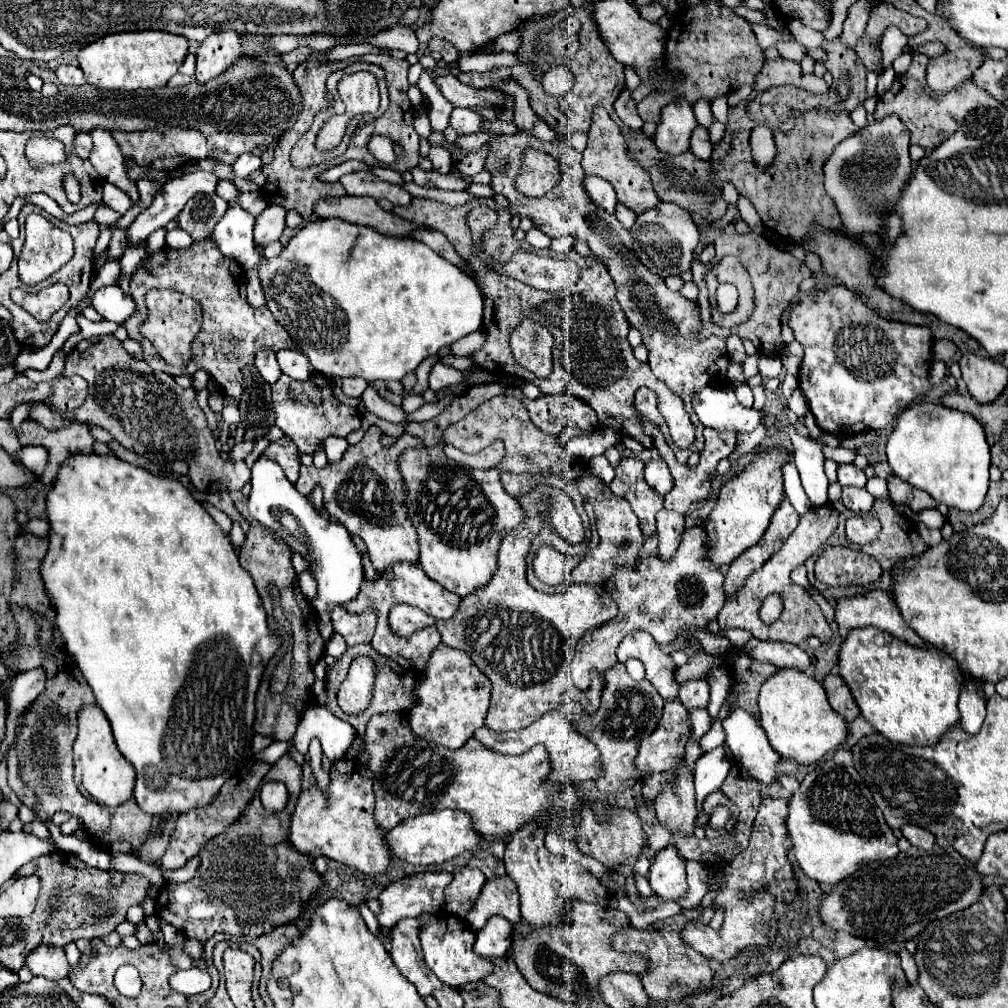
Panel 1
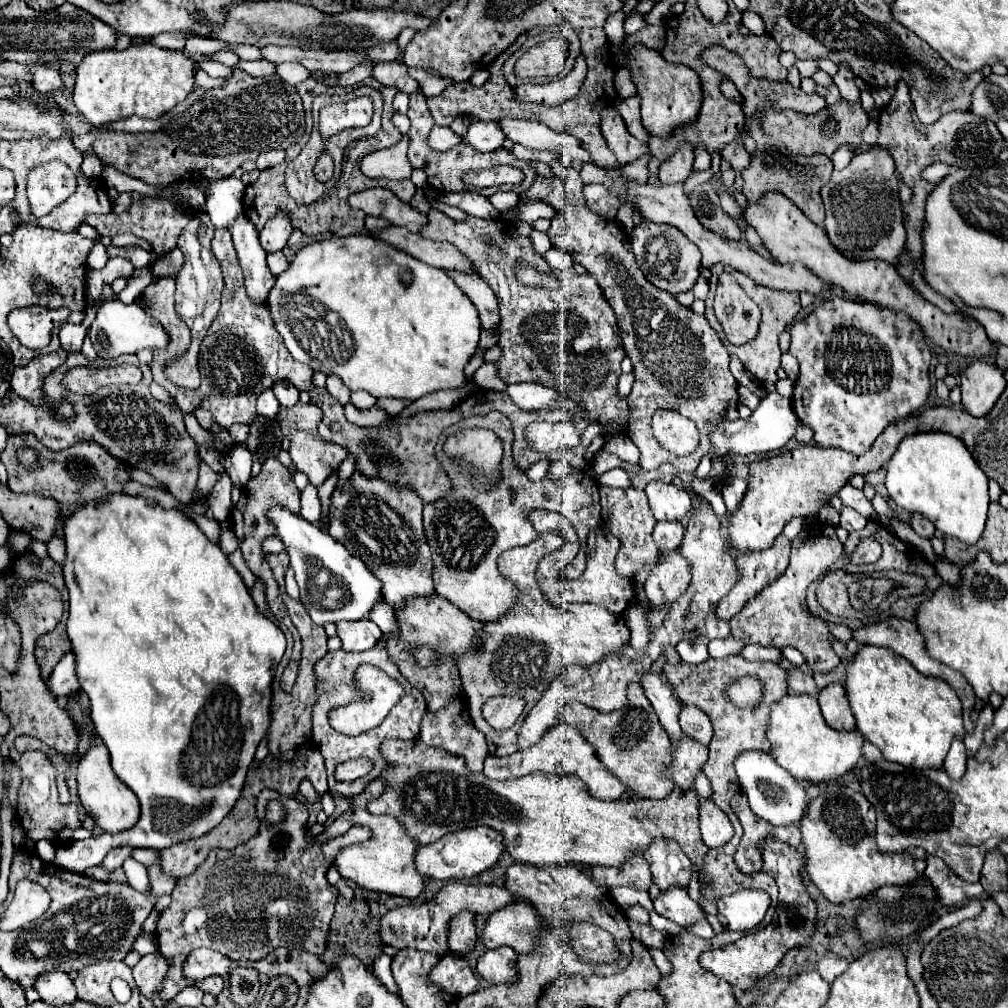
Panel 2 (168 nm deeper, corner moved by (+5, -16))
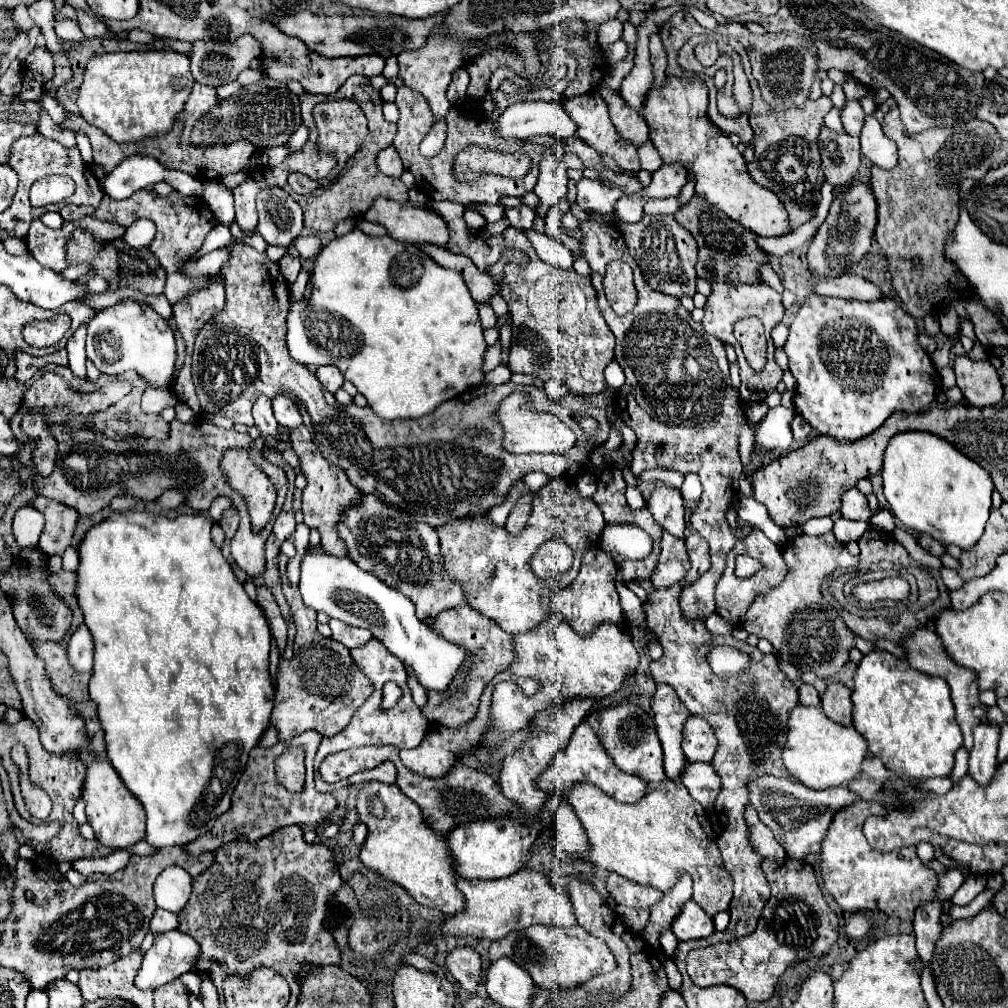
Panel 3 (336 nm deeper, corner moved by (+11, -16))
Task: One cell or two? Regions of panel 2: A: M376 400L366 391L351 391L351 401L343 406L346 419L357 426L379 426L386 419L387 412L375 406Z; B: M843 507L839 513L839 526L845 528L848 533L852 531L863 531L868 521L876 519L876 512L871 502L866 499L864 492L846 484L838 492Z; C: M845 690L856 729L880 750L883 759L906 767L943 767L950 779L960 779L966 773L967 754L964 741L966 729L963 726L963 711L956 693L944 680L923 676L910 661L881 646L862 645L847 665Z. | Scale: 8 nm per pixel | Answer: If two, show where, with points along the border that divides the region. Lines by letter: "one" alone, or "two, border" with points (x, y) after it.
A: two, border (350, 401), (358, 408), (374, 405)
B: two, border (843, 506), (852, 507), (869, 520)
C: two, border (962, 739), (957, 737), (952, 742), (943, 761), (943, 766)

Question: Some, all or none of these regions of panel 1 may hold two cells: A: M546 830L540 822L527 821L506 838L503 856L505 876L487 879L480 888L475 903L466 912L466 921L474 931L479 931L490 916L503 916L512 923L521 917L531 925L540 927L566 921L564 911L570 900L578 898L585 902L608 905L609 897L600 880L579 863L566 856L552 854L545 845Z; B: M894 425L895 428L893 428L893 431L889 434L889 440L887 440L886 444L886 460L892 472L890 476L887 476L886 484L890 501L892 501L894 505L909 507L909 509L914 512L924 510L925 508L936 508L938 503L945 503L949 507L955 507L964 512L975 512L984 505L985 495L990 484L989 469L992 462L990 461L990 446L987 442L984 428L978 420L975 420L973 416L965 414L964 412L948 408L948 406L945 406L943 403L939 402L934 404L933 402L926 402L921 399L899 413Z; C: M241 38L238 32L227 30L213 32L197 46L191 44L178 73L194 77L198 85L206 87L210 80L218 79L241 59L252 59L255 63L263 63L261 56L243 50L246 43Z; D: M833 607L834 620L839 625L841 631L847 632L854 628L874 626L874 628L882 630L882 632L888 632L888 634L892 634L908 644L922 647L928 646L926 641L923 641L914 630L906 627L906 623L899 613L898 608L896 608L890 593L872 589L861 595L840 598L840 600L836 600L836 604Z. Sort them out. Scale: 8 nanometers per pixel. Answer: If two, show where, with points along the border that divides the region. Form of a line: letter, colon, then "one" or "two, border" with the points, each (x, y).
A: two, border (505, 875), (508, 875), (516, 886), (519, 912), (522, 916)
B: two, border (892, 473), (895, 473), (913, 486), (923, 489), (937, 503)
C: two, border (197, 46), (195, 49), (194, 76)
D: one

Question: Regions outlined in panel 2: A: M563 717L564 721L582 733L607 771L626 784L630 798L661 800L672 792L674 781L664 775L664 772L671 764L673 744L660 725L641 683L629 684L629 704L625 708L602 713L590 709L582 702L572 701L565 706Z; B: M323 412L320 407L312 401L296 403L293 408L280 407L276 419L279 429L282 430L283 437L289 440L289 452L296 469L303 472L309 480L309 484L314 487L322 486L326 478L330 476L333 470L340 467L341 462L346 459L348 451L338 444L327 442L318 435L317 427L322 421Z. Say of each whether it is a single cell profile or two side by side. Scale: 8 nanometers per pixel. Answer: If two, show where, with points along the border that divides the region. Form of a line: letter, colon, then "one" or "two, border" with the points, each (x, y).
A: one
B: one

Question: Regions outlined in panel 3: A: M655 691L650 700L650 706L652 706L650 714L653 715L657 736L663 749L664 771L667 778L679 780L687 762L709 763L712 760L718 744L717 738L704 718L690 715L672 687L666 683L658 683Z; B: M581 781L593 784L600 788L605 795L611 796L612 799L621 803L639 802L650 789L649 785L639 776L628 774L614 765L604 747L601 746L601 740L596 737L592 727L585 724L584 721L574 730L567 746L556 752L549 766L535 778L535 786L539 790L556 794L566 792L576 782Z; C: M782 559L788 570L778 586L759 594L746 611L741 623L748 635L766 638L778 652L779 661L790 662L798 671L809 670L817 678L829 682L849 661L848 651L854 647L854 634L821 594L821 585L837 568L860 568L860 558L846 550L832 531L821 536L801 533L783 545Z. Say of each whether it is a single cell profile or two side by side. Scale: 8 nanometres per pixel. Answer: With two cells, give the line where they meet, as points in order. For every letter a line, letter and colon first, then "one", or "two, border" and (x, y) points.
A: two, border (691, 715), (683, 722), (680, 743), (681, 750), (687, 761)
B: one
C: one

